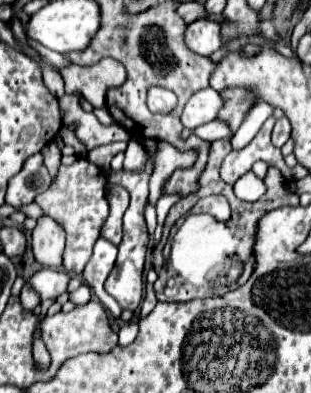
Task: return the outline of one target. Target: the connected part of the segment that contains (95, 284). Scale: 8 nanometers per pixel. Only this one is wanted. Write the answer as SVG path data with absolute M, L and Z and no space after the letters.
M99 237L97 243L95 243L95 249L93 249L93 257L91 261L87 263L85 271L83 271L83 279L87 281L87 285L95 291L95 295L99 297L99 301L105 305L105 307L113 307L113 317L115 319L121 319L121 313L123 309L119 307L119 303L103 289L103 283L105 279L109 277L109 273L113 271L115 267L115 259L117 259L117 247L113 243L109 243L107 239Z

